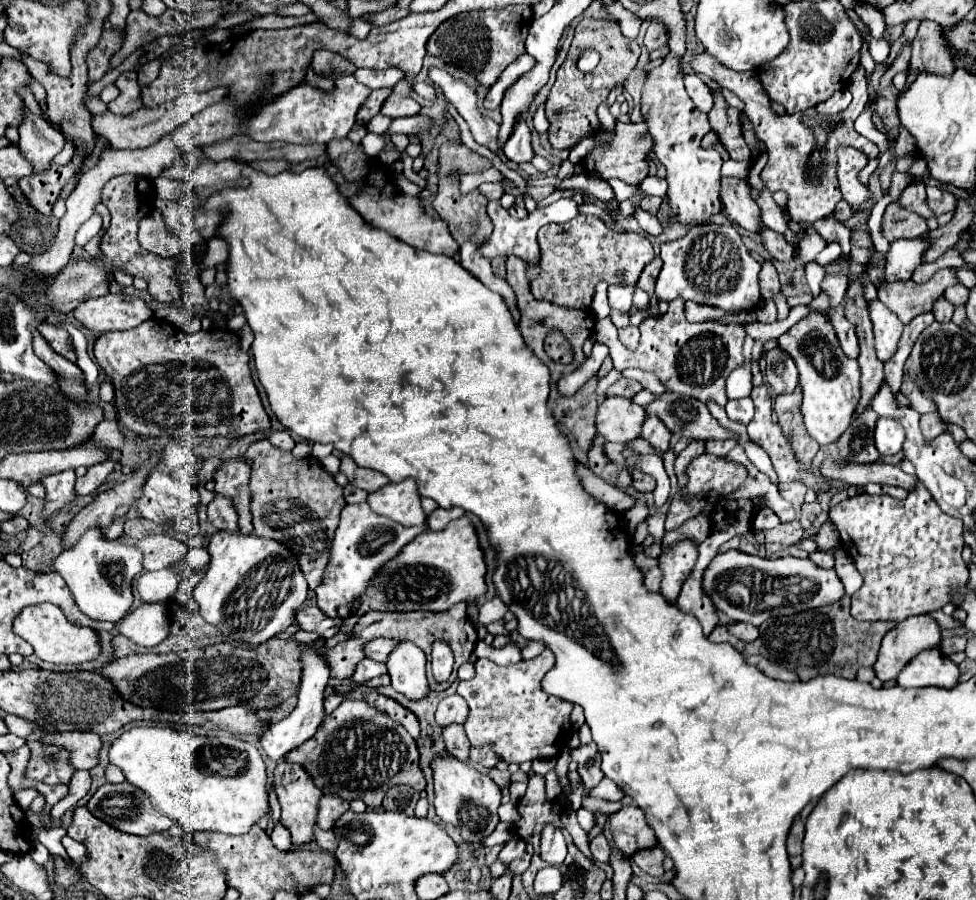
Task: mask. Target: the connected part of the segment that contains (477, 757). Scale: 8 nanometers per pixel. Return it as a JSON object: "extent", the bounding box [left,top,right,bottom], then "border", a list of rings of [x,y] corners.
{"extent":[469,743,495,769],"border":[[[485,743],[485,745],[479,745],[479,747],[471,747],[469,751],[469,759],[473,763],[479,763],[487,769],[493,769],[495,767],[495,751],[493,751],[493,745],[491,743]]]}

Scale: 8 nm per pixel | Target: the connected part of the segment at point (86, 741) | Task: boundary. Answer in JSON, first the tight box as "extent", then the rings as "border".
{"extent":[41,731,101,769],"border":[[[69,731],[47,733],[41,737],[41,745],[55,745],[69,751],[69,765],[75,769],[91,769],[97,765],[97,753],[101,739],[93,731]]]}

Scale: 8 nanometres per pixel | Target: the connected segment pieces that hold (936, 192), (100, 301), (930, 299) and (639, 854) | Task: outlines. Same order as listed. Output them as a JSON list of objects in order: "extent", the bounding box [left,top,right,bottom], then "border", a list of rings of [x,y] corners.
[{"extent":[927,187,957,217],"border":[[[927,187],[927,205],[938,217],[947,212],[953,212],[956,208],[957,199],[949,191],[941,191],[937,187]]]},{"extent":[73,295,153,339],"border":[[[127,295],[97,297],[73,309],[73,317],[93,333],[93,339],[115,329],[133,329],[153,317],[153,311],[141,301]]]},{"extent":[877,269,957,325],"border":[[[939,269],[927,283],[915,281],[885,281],[877,289],[877,297],[907,325],[913,317],[933,309],[933,303],[943,295],[943,291],[955,285],[957,279],[951,269]]]},{"extent":[631,845,665,877],"border":[[[657,845],[651,847],[651,849],[639,849],[631,855],[631,863],[639,865],[645,873],[649,873],[653,877],[663,875],[663,867],[661,867],[663,859],[665,859],[665,855],[661,853],[661,849]]]}]

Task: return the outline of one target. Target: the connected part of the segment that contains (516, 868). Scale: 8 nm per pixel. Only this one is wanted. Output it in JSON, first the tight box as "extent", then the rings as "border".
{"extent":[509,843,533,875],"border":[[[527,843],[527,849],[525,849],[525,853],[523,853],[523,857],[519,857],[519,859],[515,859],[515,861],[511,861],[511,865],[509,865],[509,869],[515,873],[515,875],[521,875],[527,867],[529,867],[529,861],[531,861],[531,855],[533,855],[533,845],[531,843]]]}

